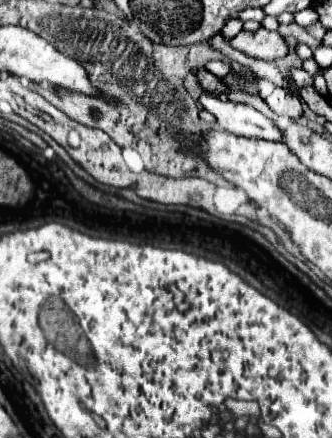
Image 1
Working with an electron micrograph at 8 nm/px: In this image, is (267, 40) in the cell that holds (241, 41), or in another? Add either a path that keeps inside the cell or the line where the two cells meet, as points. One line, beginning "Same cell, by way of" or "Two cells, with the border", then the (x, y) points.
Same cell, by way of (256, 48)

